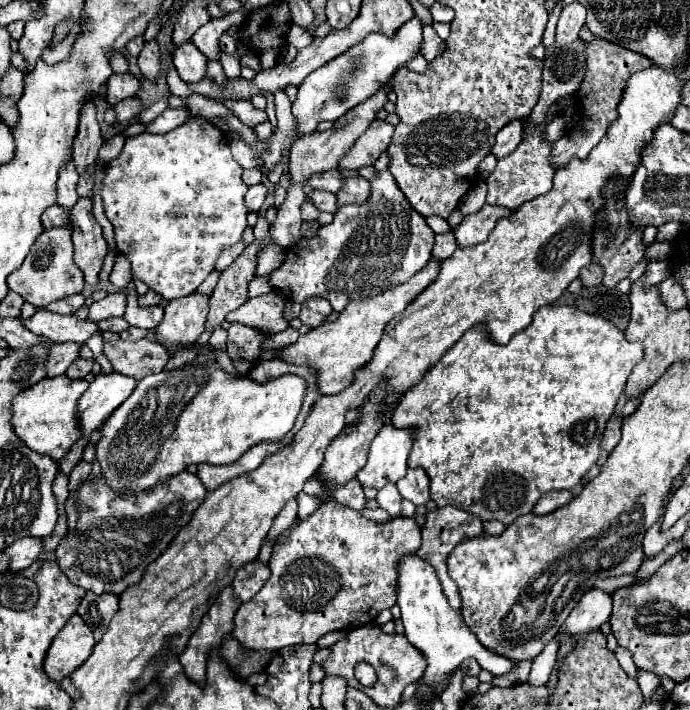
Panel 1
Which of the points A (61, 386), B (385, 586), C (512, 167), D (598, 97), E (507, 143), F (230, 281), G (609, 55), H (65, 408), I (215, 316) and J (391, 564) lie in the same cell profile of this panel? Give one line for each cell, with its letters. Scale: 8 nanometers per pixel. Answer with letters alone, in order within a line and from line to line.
A H
B J
C
D G
E
F I

